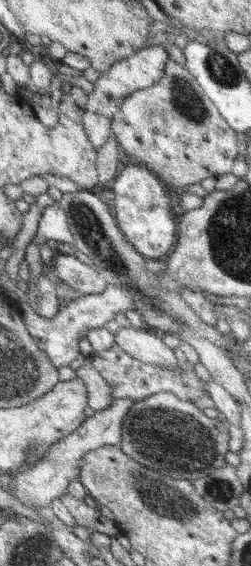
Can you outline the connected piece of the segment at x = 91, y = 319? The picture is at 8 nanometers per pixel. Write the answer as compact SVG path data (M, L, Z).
M109 285L102 294L81 295L70 305L64 307L55 318L51 320L41 316L30 304L21 302L20 308L23 312L23 319L27 321L32 336L41 347L48 353L52 363L58 368L70 366L74 360L83 357L80 351L80 340L89 336L91 330L99 329L104 324L116 320L120 314L128 310L136 310L136 294L132 294L124 286Z

